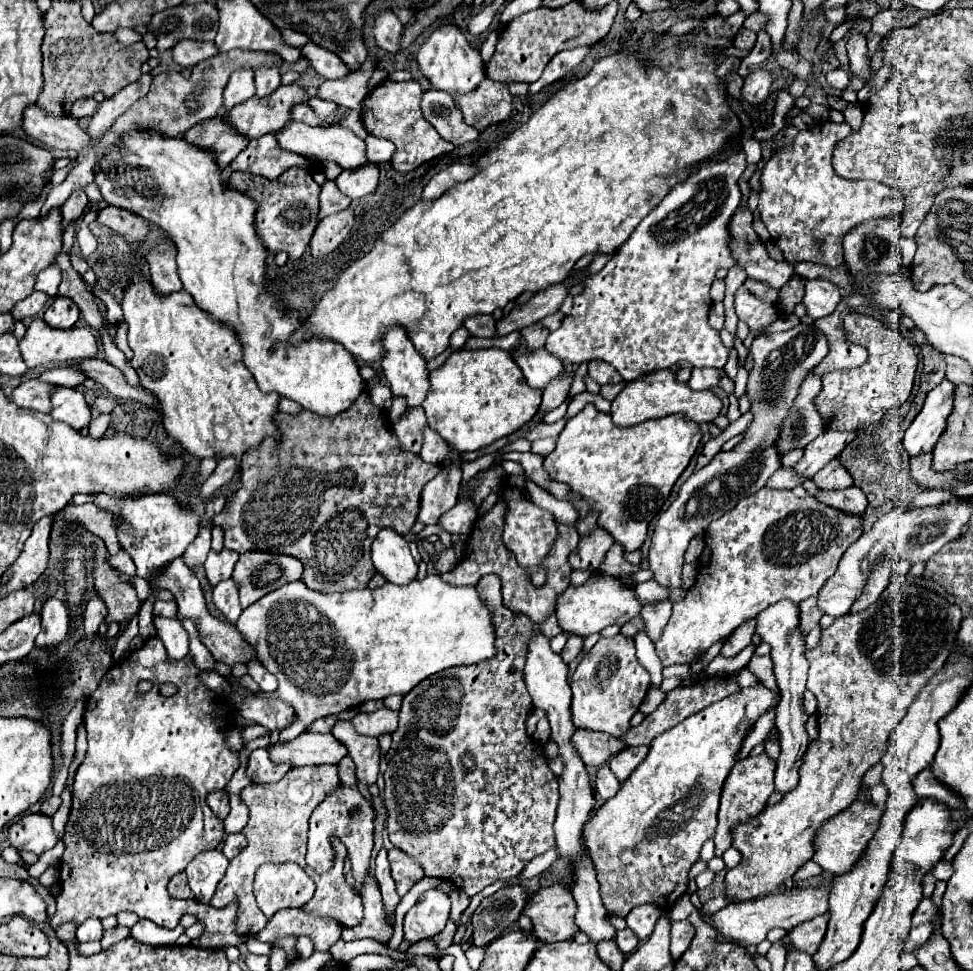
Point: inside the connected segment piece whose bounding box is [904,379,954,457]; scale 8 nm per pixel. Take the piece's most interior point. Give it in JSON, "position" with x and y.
{"position":[921,436]}

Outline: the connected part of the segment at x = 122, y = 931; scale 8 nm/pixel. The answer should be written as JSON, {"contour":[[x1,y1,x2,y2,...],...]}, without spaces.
{"contour":[[116,925,116,927,108,929,108,931,104,931,104,935,102,935,102,949,108,949,110,945,114,945,114,943,118,943,122,939,128,939,128,937,130,937,130,929]]}

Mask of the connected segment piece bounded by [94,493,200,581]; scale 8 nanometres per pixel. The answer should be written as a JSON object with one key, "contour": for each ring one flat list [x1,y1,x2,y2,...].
{"contour":[[96,493,94,499,96,503,100,503,100,507,112,509,112,513,122,515,122,521,118,523,120,545,132,557,136,565,136,575,146,581,152,581,152,577,162,573,164,567,170,565,170,561,180,557,200,531,200,515,190,507,180,505,178,499,172,495,114,499,114,497,104,497,102,493]]}

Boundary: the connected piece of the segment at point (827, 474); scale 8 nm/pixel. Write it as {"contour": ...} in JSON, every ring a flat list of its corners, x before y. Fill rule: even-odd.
{"contour":[[832,459,824,469,820,469,814,477,814,483,820,489,846,489,852,487,852,477,848,475,848,471,840,465,838,459]]}

